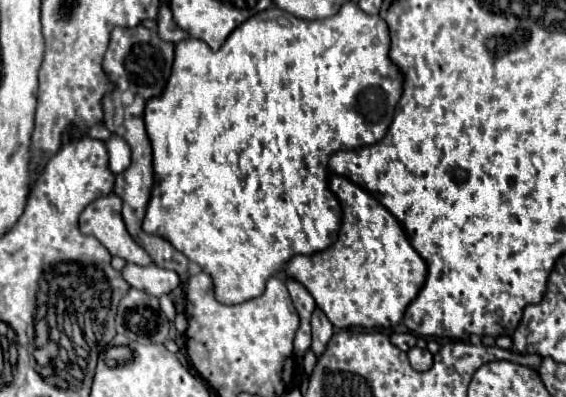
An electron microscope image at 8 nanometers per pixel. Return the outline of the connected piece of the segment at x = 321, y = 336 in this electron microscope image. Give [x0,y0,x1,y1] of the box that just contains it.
[311,307,333,355]

